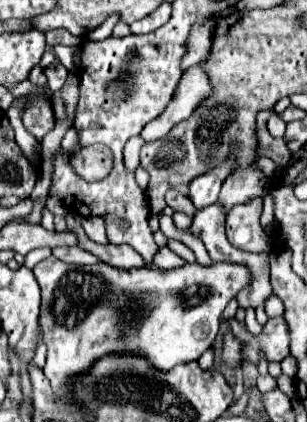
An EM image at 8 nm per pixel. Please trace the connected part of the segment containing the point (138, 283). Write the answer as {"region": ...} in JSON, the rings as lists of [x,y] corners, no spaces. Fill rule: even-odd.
{"region":[[[49,256],[33,268],[33,274],[41,286],[39,326],[43,332],[43,342],[47,344],[47,364],[43,372],[51,380],[53,390],[61,396],[65,392],[67,380],[81,370],[89,370],[93,358],[99,358],[101,354],[119,350],[145,354],[145,358],[149,358],[149,362],[161,370],[171,370],[181,362],[197,360],[213,344],[225,306],[253,282],[253,276],[245,264],[229,262],[217,262],[213,266],[197,266],[195,262],[161,272],[159,268],[117,270],[105,262],[77,266]]]}

